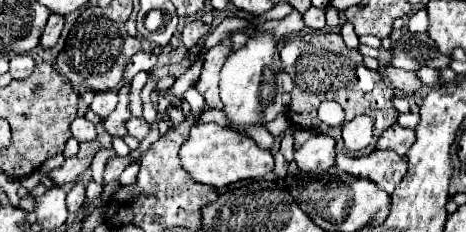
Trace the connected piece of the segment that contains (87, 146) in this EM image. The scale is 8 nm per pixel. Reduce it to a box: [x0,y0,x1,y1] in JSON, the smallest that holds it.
[48,112,112,186]

